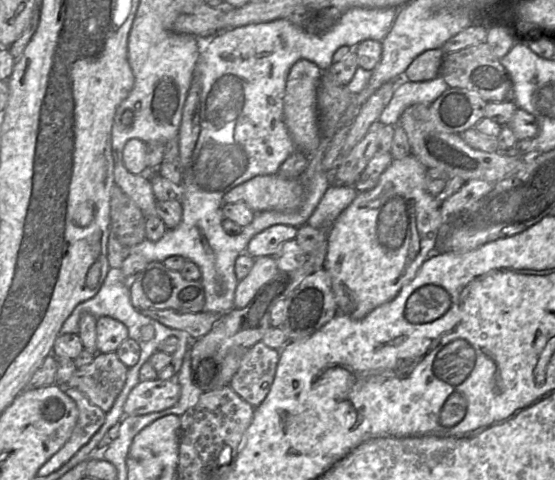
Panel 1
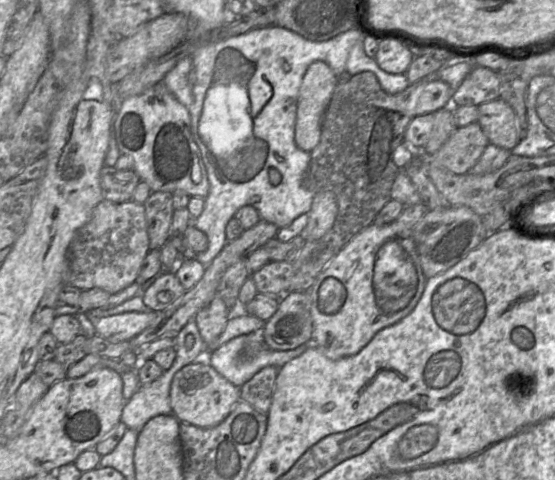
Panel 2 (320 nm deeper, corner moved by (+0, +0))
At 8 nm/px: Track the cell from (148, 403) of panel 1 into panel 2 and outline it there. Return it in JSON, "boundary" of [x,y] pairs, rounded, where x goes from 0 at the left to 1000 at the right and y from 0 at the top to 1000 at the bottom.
{"boundary":[[[373,750],[330,763],[312,783],[305,815],[310,863],[323,879],[364,892],[396,883],[434,835],[432,810],[393,777]]]}

